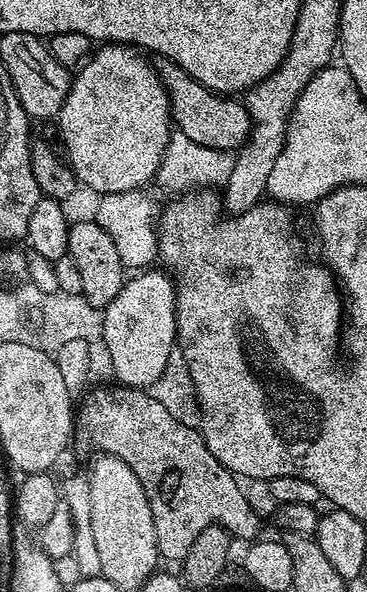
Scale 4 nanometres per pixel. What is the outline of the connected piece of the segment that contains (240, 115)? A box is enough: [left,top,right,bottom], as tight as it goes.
[161,61,252,152]

